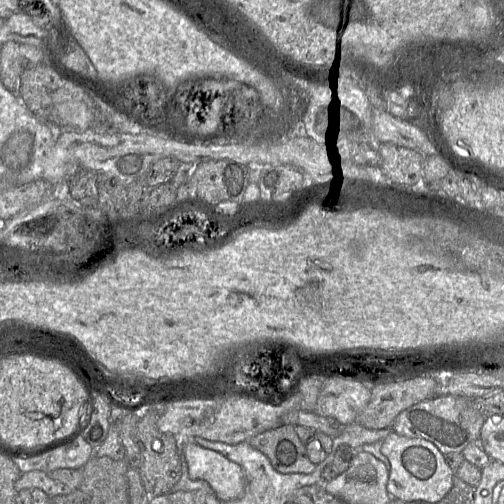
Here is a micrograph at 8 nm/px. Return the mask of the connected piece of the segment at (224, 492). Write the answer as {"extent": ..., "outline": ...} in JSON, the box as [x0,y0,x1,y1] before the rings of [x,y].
{"extent":[184,443,246,502],"outline":[[[196,443],[185,444],[184,457],[189,477],[192,480],[206,481],[220,502],[243,497],[246,476],[237,463]]]}

